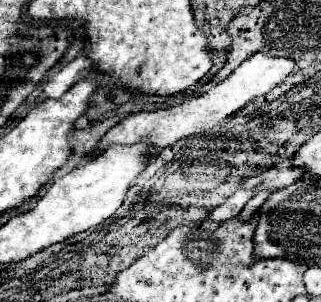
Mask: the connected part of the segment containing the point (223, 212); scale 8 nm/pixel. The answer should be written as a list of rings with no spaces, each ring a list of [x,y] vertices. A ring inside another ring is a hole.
[[[240,186],[224,204],[220,204],[218,208],[214,208],[214,210],[210,212],[210,220],[220,224],[220,222],[228,222],[228,220],[236,218],[236,216],[240,214],[240,210],[244,208],[244,204],[246,204],[252,196],[254,196],[252,190]]]

